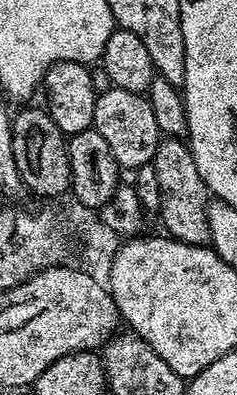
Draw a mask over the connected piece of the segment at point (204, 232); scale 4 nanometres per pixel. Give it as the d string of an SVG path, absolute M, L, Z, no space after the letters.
M163 137L152 164L156 168L156 180L160 180L160 217L166 225L165 233L184 244L210 246L208 208L212 195L200 176L200 168L196 168L189 145L180 138Z

